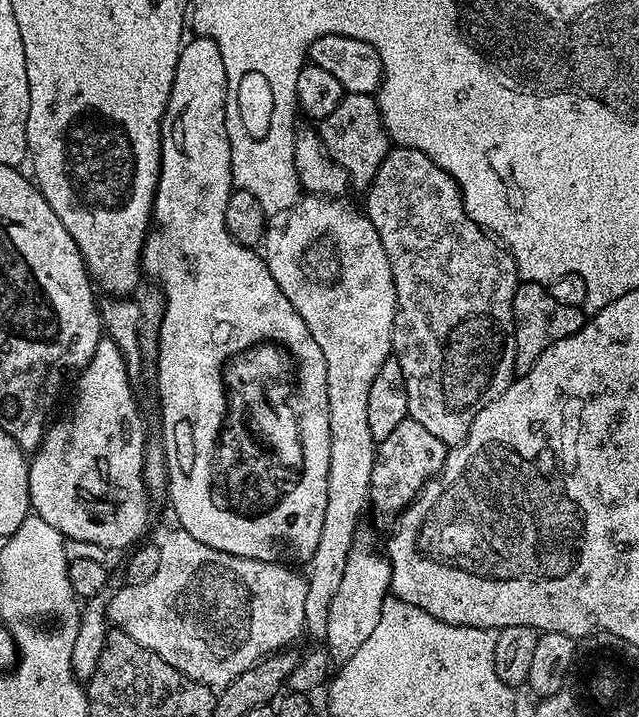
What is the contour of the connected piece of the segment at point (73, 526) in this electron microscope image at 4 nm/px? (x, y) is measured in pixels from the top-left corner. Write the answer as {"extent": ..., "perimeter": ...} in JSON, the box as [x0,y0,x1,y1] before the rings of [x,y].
{"extent":[28,338,150,550],"perimeter":[[[107,338],[100,339],[98,350],[94,350],[94,358],[90,358],[88,365],[80,370],[75,380],[76,397],[72,400],[72,409],[57,424],[52,422],[47,425],[44,441],[41,442],[35,452],[31,453],[28,465],[28,502],[31,511],[35,515],[46,518],[46,522],[50,522],[50,526],[54,526],[54,530],[58,530],[69,540],[80,539],[82,542],[100,544],[101,547],[107,550],[128,547],[128,549],[131,549],[145,539],[144,531],[148,528],[148,500],[150,500],[150,493],[143,480],[143,456],[146,445],[144,420],[140,417],[139,410],[136,409],[136,398],[132,394],[134,380],[133,377],[128,375],[128,363],[124,360],[122,350],[114,341]]]}

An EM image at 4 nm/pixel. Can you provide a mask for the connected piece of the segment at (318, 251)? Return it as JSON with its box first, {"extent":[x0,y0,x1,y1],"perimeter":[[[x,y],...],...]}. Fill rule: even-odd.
{"extent":[262,194,396,642],"perimeter":[[[311,194],[301,195],[295,206],[285,212],[277,212],[271,217],[267,225],[262,241],[262,255],[270,274],[274,274],[274,282],[278,282],[278,290],[290,298],[290,306],[306,322],[306,330],[314,334],[314,342],[318,342],[322,354],[326,358],[326,394],[328,395],[328,413],[330,414],[330,470],[326,482],[326,515],[322,518],[322,534],[318,537],[318,547],[314,554],[306,562],[306,579],[308,589],[306,590],[306,618],[304,619],[304,632],[312,635],[316,642],[324,640],[326,634],[326,622],[330,619],[330,602],[334,602],[334,594],[338,594],[338,586],[342,583],[342,574],[346,574],[346,562],[350,558],[352,542],[356,537],[356,529],[361,525],[360,511],[369,505],[370,497],[370,474],[374,470],[374,458],[376,457],[376,445],[378,441],[370,434],[370,425],[366,415],[366,402],[370,399],[370,382],[382,366],[392,356],[392,331],[394,330],[394,310],[396,309],[396,291],[392,281],[390,270],[390,258],[386,258],[386,250],[382,250],[382,238],[378,238],[378,230],[368,221],[367,215],[359,207],[351,208],[340,198],[329,198],[327,196],[313,196]]]}

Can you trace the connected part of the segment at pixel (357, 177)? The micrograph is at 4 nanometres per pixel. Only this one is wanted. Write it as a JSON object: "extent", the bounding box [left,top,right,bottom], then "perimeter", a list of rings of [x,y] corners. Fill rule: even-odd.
{"extent":[319,92,390,190],"perimeter":[[[349,92],[334,106],[333,112],[319,121],[320,141],[328,151],[328,157],[342,168],[353,189],[367,190],[372,185],[378,166],[390,150],[390,137],[384,120],[380,117],[380,106],[366,92]]]}

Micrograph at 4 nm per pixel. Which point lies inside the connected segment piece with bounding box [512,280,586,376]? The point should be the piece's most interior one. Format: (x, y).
(541, 320)

